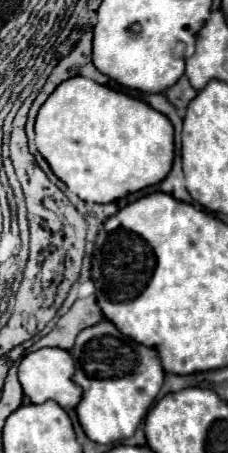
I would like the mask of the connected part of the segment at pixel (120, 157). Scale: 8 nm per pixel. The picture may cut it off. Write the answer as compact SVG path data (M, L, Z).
M76 76L62 82L42 104L36 118L36 148L80 200L108 204L168 176L174 160L174 128L148 104Z

